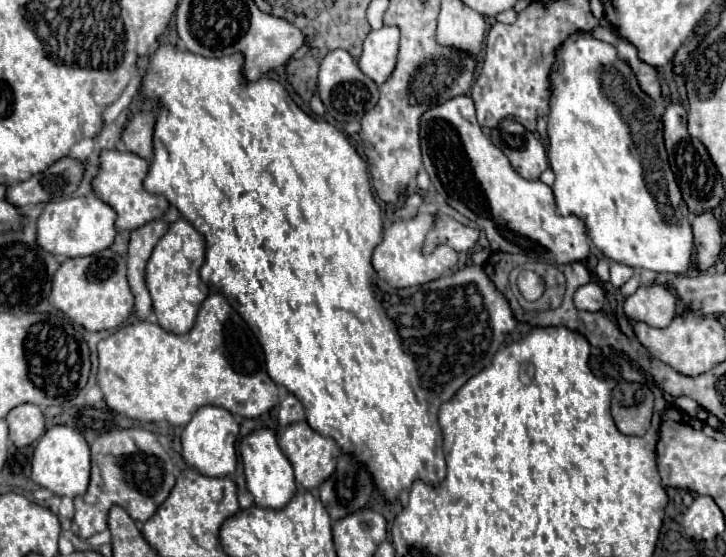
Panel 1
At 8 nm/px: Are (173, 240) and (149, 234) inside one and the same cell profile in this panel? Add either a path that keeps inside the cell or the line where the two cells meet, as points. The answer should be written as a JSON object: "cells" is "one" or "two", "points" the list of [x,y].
{"cells":"two","points":[[147,290],[143,276],[148,259],[152,256],[156,243],[168,232],[169,226],[180,219],[181,216]]}

